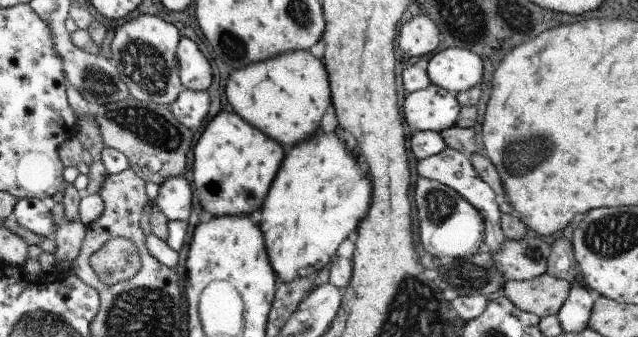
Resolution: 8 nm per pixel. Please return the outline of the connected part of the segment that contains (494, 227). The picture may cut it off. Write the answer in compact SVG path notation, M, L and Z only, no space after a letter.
M446 147L443 152L435 154L433 156L428 156L423 160L419 160L417 164L417 172L419 176L425 176L431 180L445 184L449 188L453 188L455 192L458 192L472 204L484 218L485 223L485 238L484 238L484 250L488 250L492 255L493 252L499 252L503 242L506 238L504 237L501 228L501 212L499 212L500 201L497 200L495 191L487 184L473 168L471 161L469 160L469 155L466 152L460 150L455 150Z

